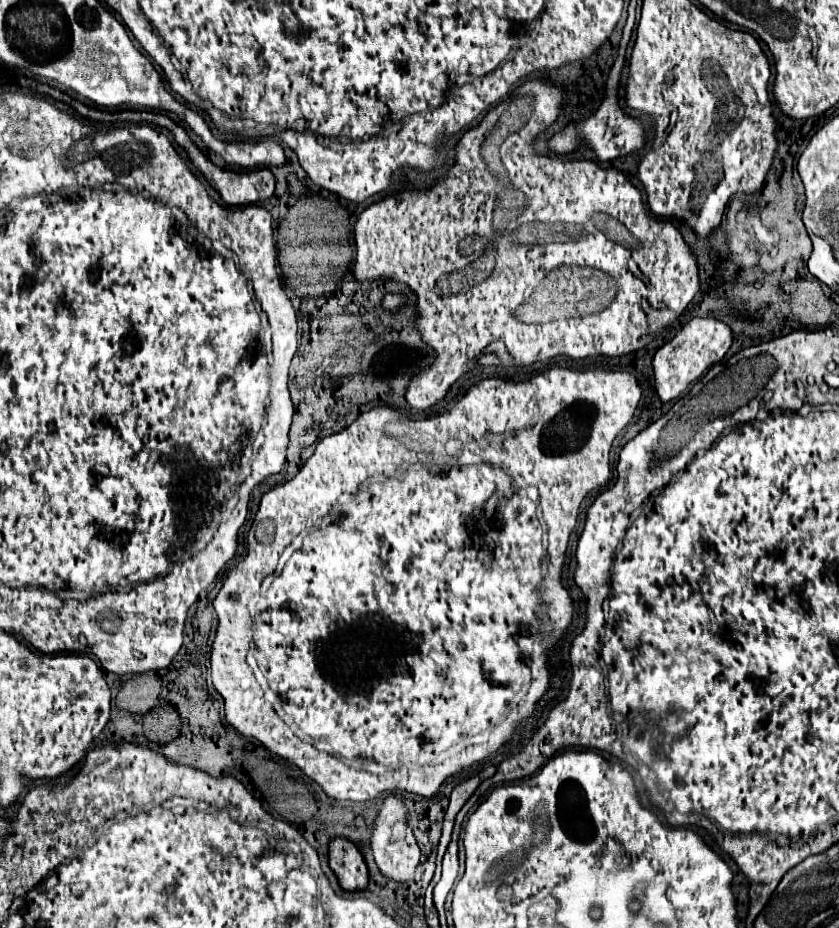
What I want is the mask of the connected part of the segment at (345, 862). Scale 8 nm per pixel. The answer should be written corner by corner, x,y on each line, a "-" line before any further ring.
334,837
328,847
328,863
336,873
338,883
346,891
364,889
368,883
368,869
360,849
346,837

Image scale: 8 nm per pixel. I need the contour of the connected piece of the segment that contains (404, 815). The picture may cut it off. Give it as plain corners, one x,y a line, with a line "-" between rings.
394,795
384,799
384,803
382,803
382,807
374,819
372,851
374,851
374,859
376,859
376,865
382,871
382,875
386,875
394,881
408,881
414,875
414,869
420,861
420,847
412,835
410,825
408,825
408,809

